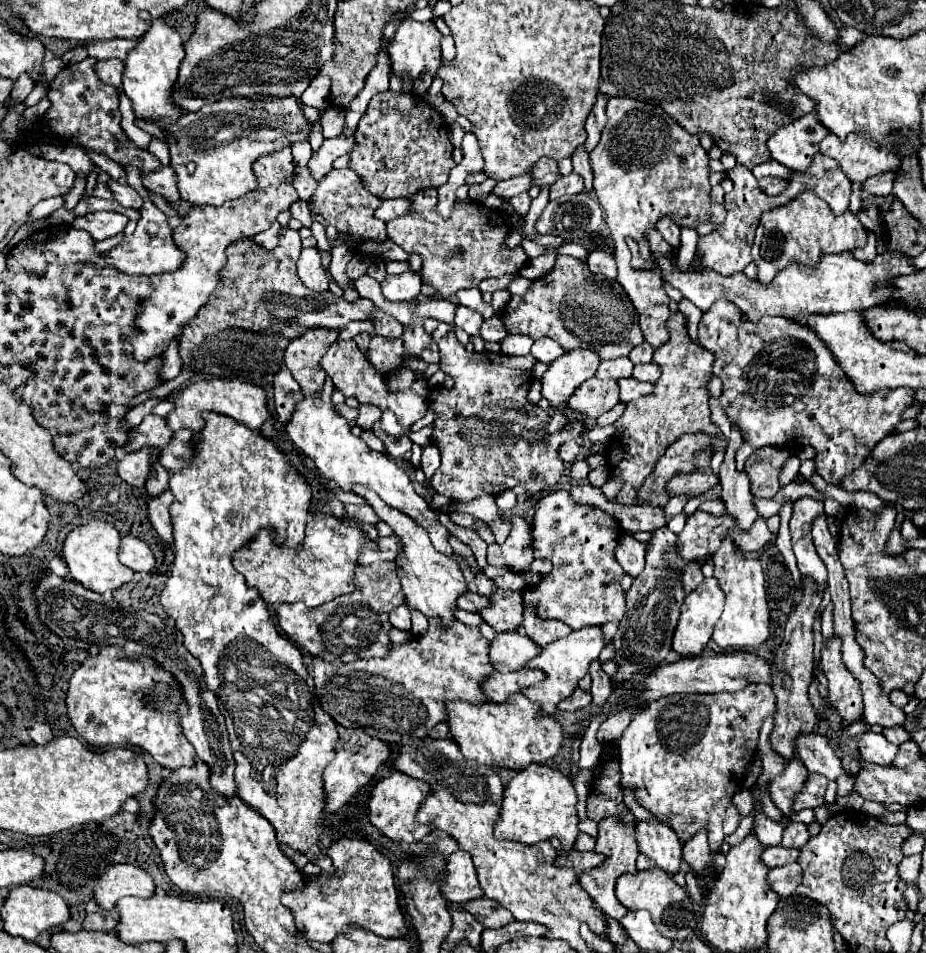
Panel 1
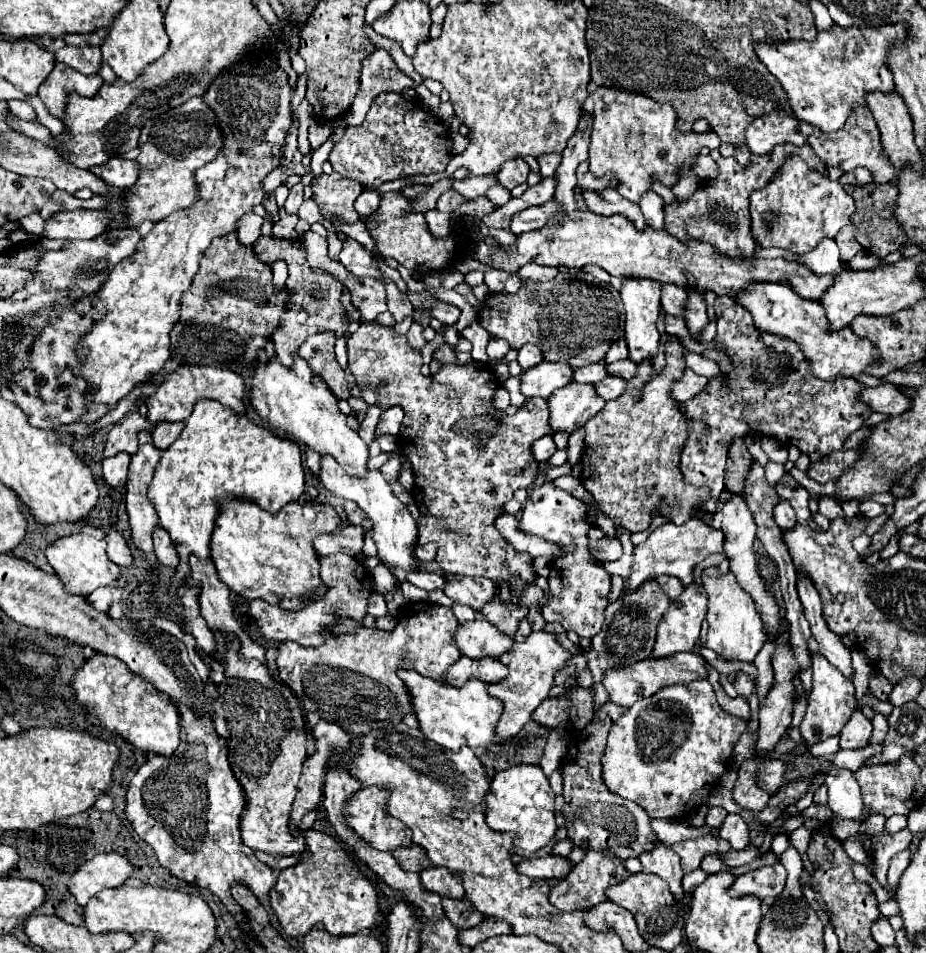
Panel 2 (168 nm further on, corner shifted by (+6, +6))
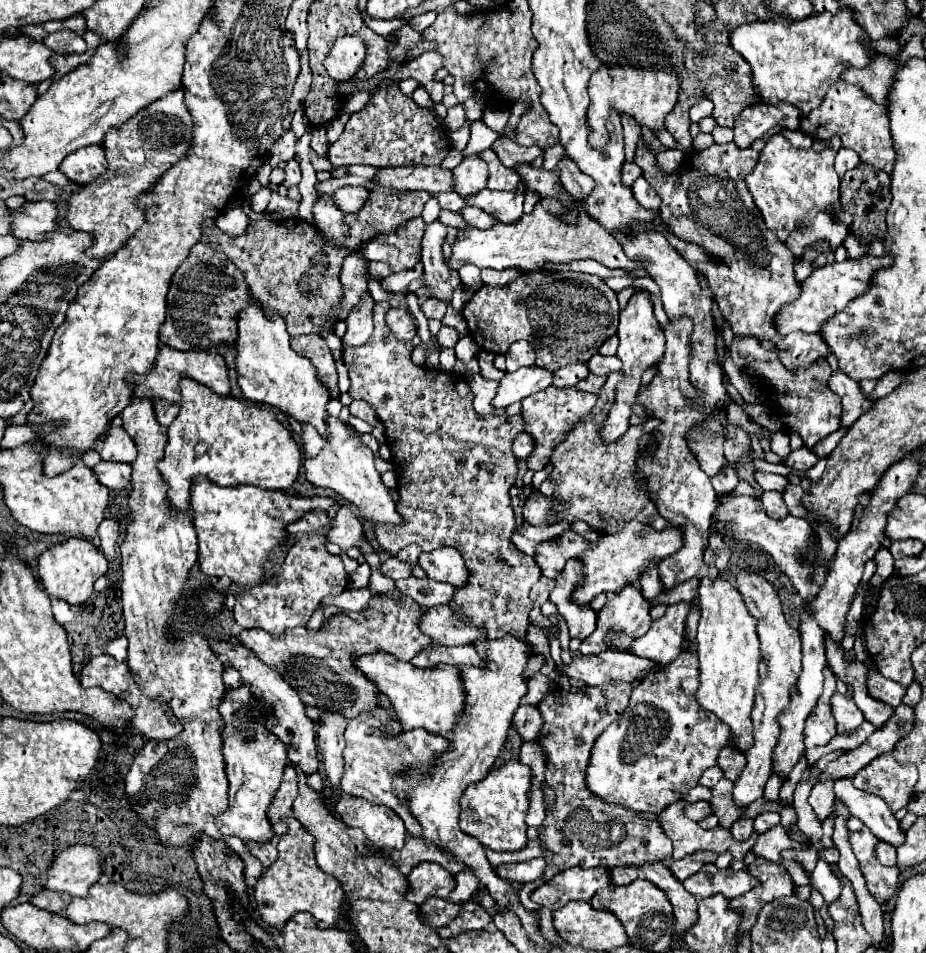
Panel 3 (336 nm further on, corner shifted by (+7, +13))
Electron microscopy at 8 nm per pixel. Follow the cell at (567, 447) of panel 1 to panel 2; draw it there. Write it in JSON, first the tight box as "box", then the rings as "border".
{"box":[532,435,556,463],"border":[[[546,435],[546,437],[538,439],[538,441],[532,445],[532,453],[534,453],[534,459],[540,459],[540,463],[548,461],[548,459],[556,453],[556,443],[554,443],[552,435]]]}

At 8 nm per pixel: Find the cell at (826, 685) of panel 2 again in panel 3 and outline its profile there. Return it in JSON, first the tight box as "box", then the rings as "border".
{"box":[805,668,837,748],"border":[[[827,668],[823,694],[819,696],[815,710],[807,718],[807,726],[805,726],[805,746],[807,748],[825,746],[837,734],[835,720],[831,716],[831,704],[829,704],[833,692],[835,692],[835,674],[831,672],[831,668]]]}

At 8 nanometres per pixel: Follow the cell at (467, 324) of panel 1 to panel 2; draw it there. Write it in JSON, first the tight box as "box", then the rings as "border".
{"box":[432,303,460,325],"border":[[[436,303],[432,307],[432,317],[436,317],[442,325],[454,325],[460,317],[460,309],[456,305],[448,305],[448,303]]]}

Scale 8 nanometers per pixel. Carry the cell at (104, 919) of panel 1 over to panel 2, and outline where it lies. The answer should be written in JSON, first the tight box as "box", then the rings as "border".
{"box":[56,895,84,925],"border":[[[68,895],[64,901],[60,901],[60,905],[56,907],[56,915],[60,919],[64,919],[66,923],[84,925],[84,907],[78,907],[78,903],[72,895]]]}

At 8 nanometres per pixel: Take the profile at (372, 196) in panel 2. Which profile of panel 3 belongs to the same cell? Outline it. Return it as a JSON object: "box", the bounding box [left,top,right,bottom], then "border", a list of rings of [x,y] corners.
{"box":[331,186,369,214],"border":[[[345,186],[335,190],[331,198],[335,200],[335,206],[347,214],[347,212],[357,212],[357,208],[361,208],[369,198],[369,192],[363,186]]]}

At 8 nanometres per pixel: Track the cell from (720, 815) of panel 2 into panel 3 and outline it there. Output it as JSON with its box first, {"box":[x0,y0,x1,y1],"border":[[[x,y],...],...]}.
{"box":[685,802,711,820],"border":[[[697,802],[697,804],[685,804],[685,814],[689,814],[691,820],[703,820],[705,816],[711,814],[711,808],[707,806],[707,802]]]}

